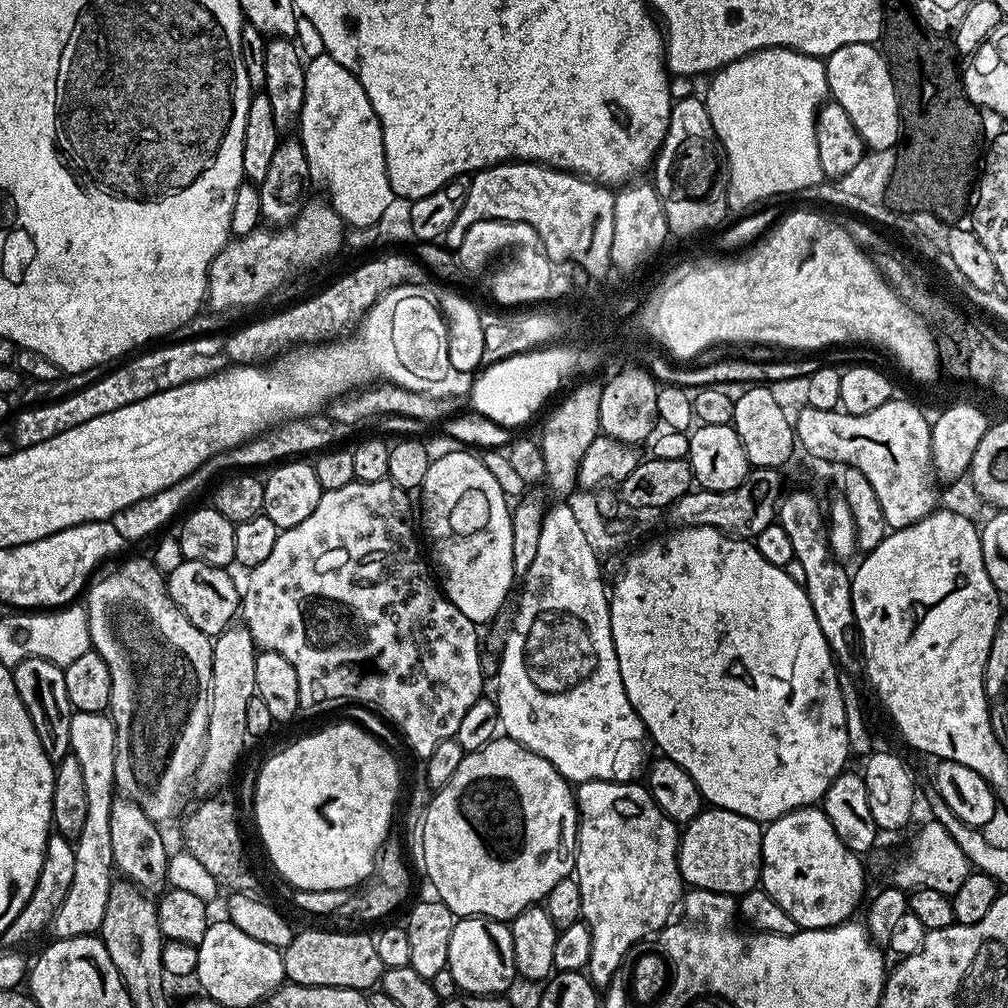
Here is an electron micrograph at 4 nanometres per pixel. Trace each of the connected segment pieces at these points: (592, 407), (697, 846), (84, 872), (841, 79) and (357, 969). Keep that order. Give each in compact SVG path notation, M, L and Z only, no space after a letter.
M580 384L552 413L548 416L548 421L544 424L544 433L538 436L538 443L546 470L544 480L552 492L557 492L557 497L564 498L568 491L577 487L576 475L580 469L580 459L586 450L590 450L590 442L594 442L596 436L601 435L600 419L598 418L598 408L600 406L601 385Z
M705 807L690 823L683 825L680 833L680 849L678 850L680 876L685 885L692 888L705 888L721 896L739 898L759 885L763 837L764 828L757 820L742 818L742 814L734 814L734 810Z
M73 711L70 718L71 755L78 758L82 766L82 778L86 785L86 823L82 826L82 834L76 839L74 850L74 882L70 882L70 891L66 894L66 902L52 919L51 935L57 940L69 940L79 936L91 936L99 933L102 917L106 914L106 898L110 898L110 890L114 883L114 850L110 846L110 806L114 799L114 781L112 779L112 756L100 752L96 756L96 720L95 712Z
M876 44L842 46L826 57L824 69L831 99L846 110L865 145L876 152L895 149L900 140L900 107L883 51Z
M308 928L305 932L297 931L292 937L292 941L282 950L284 954L284 975L293 984L302 986L330 986L331 988L349 988L350 990L372 990L380 983L380 975L383 974L385 967L382 958L378 958L378 950L374 950L374 939L371 935L367 936L364 932L327 932L324 928Z

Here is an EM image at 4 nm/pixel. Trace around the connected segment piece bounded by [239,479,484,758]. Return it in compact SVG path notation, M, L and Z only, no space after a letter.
M354 479L354 480L352 480L352 481L350 481L350 482L349 482L349 483L348 483L348 484L347 484L347 485L346 485L346 486L341 486L341 487L340 487L340 488L339 488L339 490L323 490L323 492L322 492L322 494L321 494L321 498L320 498L320 499L318 499L318 506L315 506L315 508L314 508L314 512L313 512L313 513L312 513L312 514L310 514L310 516L309 516L309 517L308 517L308 518L305 518L305 519L303 519L303 521L302 521L302 522L299 522L299 523L298 523L298 525L296 525L296 526L290 526L290 527L289 527L289 528L288 528L288 529L286 529L286 530L284 530L284 531L281 531L281 534L280 534L280 536L279 536L279 538L277 538L277 539L276 539L276 541L275 541L275 542L274 542L274 550L270 550L270 554L269 554L269 555L268 555L268 557L266 557L266 559L265 559L265 560L263 560L263 562L258 562L258 566L257 566L257 567L256 567L256 568L253 568L253 569L251 569L251 571L249 571L249 572L248 572L248 573L247 573L247 576L248 576L248 589L247 589L247 588L246 588L246 587L245 587L245 588L244 588L244 589L243 589L243 592L242 592L242 603L241 603L241 605L240 605L240 610L239 610L239 615L240 615L240 616L241 616L241 617L242 617L242 623L243 623L243 625L244 625L244 627L245 627L245 628L248 628L248 629L249 629L249 630L250 630L250 634L251 634L251 635L252 635L252 637L253 637L253 638L254 638L254 642L255 642L255 643L256 643L256 646L257 646L257 649L260 649L260 650L263 650L263 651L265 651L265 652L277 652L277 653L278 653L278 654L282 654L282 658L286 658L286 662L290 662L290 666L294 666L294 670L296 670L296 671L297 671L297 677L298 677L298 698L299 698L299 704L300 704L300 707L301 707L301 709L304 709L304 710L307 710L307 708L320 708L320 707L322 707L322 706L323 706L323 704L365 704L365 706L366 706L366 707L368 707L368 708L377 708L377 710L378 710L378 711L380 711L380 712L381 712L381 714L382 714L382 715L384 715L384 716L389 716L389 718L390 718L390 719L392 719L392 724L393 724L393 726L394 726L394 727L396 727L396 728L397 728L397 730L398 730L398 731L400 731L400 732L401 732L401 734L402 734L402 735L404 735L404 740L405 740L405 742L406 742L406 743L408 743L408 744L409 744L409 746L410 746L410 747L412 747L412 752L413 752L413 754L414 754L414 755L416 755L416 756L420 756L420 758L426 758L426 757L428 757L428 756L429 756L429 755L430 755L430 754L434 754L434 750L435 750L435 748L437 748L437 747L438 747L438 746L439 746L439 745L440 745L440 743L441 743L441 742L446 742L446 741L447 741L447 740L451 740L451 739L453 739L453 737L455 737L455 734L456 734L456 731L457 731L457 730L458 730L458 726L459 726L459 725L460 725L460 723L462 723L462 717L464 717L464 716L465 716L465 714L466 714L466 713L468 713L468 711L469 711L469 710L470 710L470 706L474 706L474 702L478 702L478 701L479 701L479 700L480 700L480 699L482 699L482 693L483 693L483 692L480 692L480 691L482 691L482 690L483 690L483 688L484 688L484 664L483 664L483 662L482 662L482 661L480 661L480 636L479 636L479 634L478 634L478 633L476 633L476 632L479 632L479 631L478 631L478 626L477 626L477 625L476 625L476 624L475 624L475 623L474 623L474 622L470 622L470 618L466 618L466 614L462 614L462 610L458 610L458 606L454 606L454 605L453 605L453 604L451 604L451 602L449 602L449 601L448 601L448 597L447 597L447 596L445 596L445 595L444 595L444 593L443 593L443 591L442 591L442 588L441 588L441 585L440 585L440 584L439 584L439 583L437 583L437 581L436 581L436 580L435 580L435 579L434 579L434 576L433 576L433 580L434 580L434 581L432 581L432 576L431 576L431 574L430 574L430 573L428 573L428 564L429 564L429 561L428 561L428 560L427 560L427 559L426 559L426 556L425 556L425 560L426 560L426 561L424 561L424 556L423 556L423 554L422 554L422 553L420 553L420 544L419 544L419 542L418 542L418 541L416 541L416 528L415 528L415 526L414 526L414 525L412 525L412 508L413 508L413 512L414 512L414 500L413 500L413 497L412 497L412 500L411 500L411 498L410 498L410 497L408 497L408 496L411 496L411 495L409 495L409 493L408 493L408 492L407 492L407 491L405 491L405 489L402 489L402 488L400 488L400 487L398 487L398 485L396 485L396 484L393 484L393 483L392 483L392 481L391 481L391 480L389 480L389 479L387 479L387 480L379 480L379 481L378 481L378 482L362 482L362 481L361 481L361 480L357 480L357 479Z

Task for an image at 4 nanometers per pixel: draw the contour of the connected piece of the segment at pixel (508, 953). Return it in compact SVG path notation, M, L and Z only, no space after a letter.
M466 916L457 919L454 934L450 934L448 969L454 974L454 982L461 993L470 996L500 996L518 980L514 966L514 938L511 927L503 920L491 920L485 916Z

